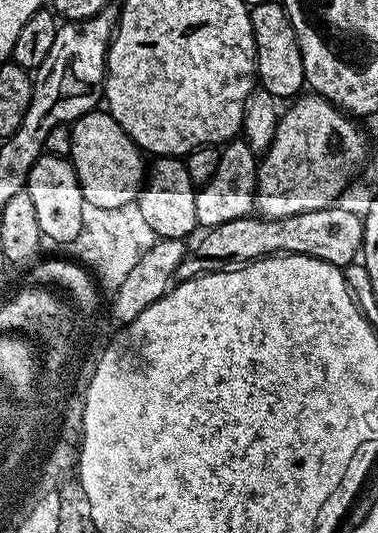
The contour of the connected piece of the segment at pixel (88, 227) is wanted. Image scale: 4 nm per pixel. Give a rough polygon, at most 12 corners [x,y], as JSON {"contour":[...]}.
{"contour":[[85,203],[66,251],[114,293],[150,253],[140,206]]}

